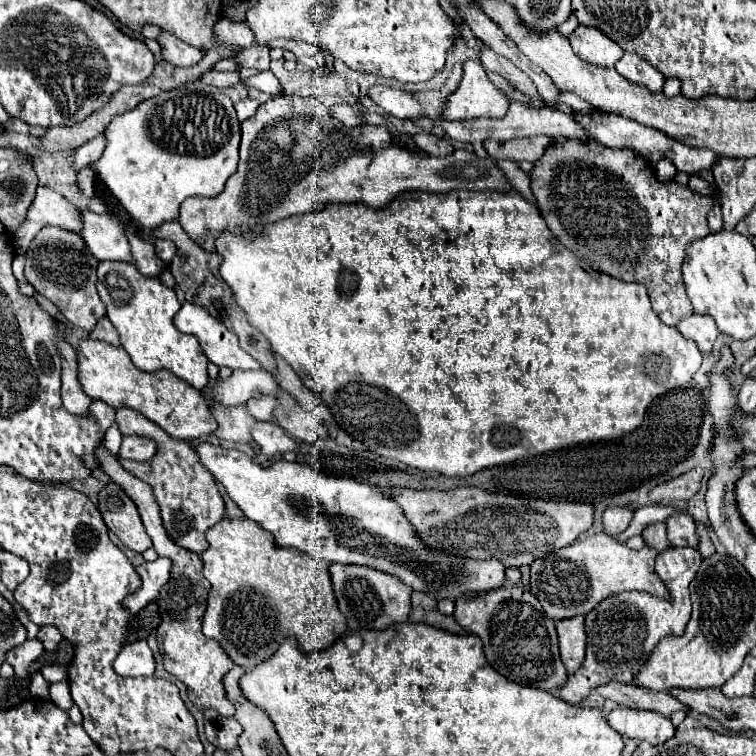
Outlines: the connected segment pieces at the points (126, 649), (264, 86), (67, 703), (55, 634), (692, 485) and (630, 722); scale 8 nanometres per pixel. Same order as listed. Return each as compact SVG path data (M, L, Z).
M146 641L126 643L112 663L114 671L122 677L154 675L154 659Z
M268 70L247 79L241 80L246 87L254 87L270 94L281 93L282 87L275 87L275 76Z
M60 681L60 683L52 683L50 685L50 699L62 707L64 711L68 711L72 707L72 697L70 697L70 687L68 681Z
M42 627L38 633L38 639L44 643L44 651L56 651L58 643L62 641L62 635L54 627Z
M694 467L692 471L676 477L676 479L670 479L666 483L660 483L658 487L654 487L650 491L650 499L654 503L662 503L662 501L668 501L668 503L688 501L700 489L702 473L704 471L700 467Z
M614 709L608 713L608 725L624 739L632 739L636 743L648 741L650 745L662 745L674 737L670 719L652 711Z

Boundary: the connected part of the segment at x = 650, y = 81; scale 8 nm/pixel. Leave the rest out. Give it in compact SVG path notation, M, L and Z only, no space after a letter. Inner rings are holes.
M624 51L622 59L616 63L616 71L630 83L644 85L648 91L654 93L662 93L662 85L666 81L664 75L658 69L654 69L650 63L646 63L642 57L630 51Z

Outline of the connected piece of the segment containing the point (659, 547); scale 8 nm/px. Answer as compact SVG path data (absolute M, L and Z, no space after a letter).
M656 523L656 525L650 525L650 545L654 551L664 551L664 549L670 549L674 547L672 543L668 543L668 537L666 537L666 525L664 523Z

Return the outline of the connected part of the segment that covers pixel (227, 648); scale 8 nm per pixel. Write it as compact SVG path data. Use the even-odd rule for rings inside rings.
M222 519L206 531L210 547L200 555L204 563L204 577L212 583L208 593L208 609L204 613L202 631L206 637L216 639L224 653L246 671L266 661L286 637L296 637L304 653L314 653L334 645L346 631L346 621L336 607L328 563L306 555L294 547L278 547L274 537L250 519Z

